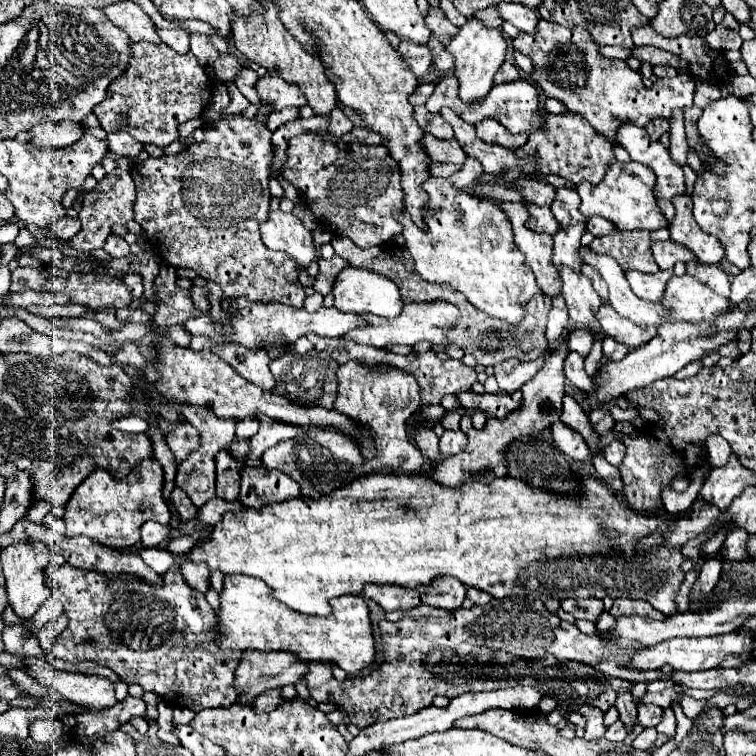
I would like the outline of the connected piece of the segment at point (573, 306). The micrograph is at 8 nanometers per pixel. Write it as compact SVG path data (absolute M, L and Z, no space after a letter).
M560 270L562 278L562 294L568 302L568 312L570 312L570 322L572 326L586 326L598 332L598 322L596 322L596 312L602 304L600 296L592 288L590 278L584 274L576 274L574 270Z

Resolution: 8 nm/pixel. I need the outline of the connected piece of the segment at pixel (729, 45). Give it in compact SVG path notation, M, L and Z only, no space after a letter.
M726 14L724 20L710 32L712 34L712 46L716 50L740 50L742 38L738 34L740 24L732 18L732 14Z

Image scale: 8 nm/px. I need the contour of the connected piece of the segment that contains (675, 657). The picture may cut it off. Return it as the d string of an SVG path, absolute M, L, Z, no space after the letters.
M746 628L740 634L724 634L724 636L710 636L710 638L670 638L668 642L660 642L652 646L650 650L640 650L632 662L630 668L648 670L648 668L660 668L662 664L670 664L674 670L708 670L718 666L726 656L730 654L746 654L752 650L752 638L746 634Z

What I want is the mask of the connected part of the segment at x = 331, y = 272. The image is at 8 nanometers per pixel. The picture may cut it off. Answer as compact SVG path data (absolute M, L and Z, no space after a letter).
M332 256L330 260L320 258L318 264L320 264L320 274L324 274L328 278L336 278L348 266L348 262L344 258L340 258L340 256Z

